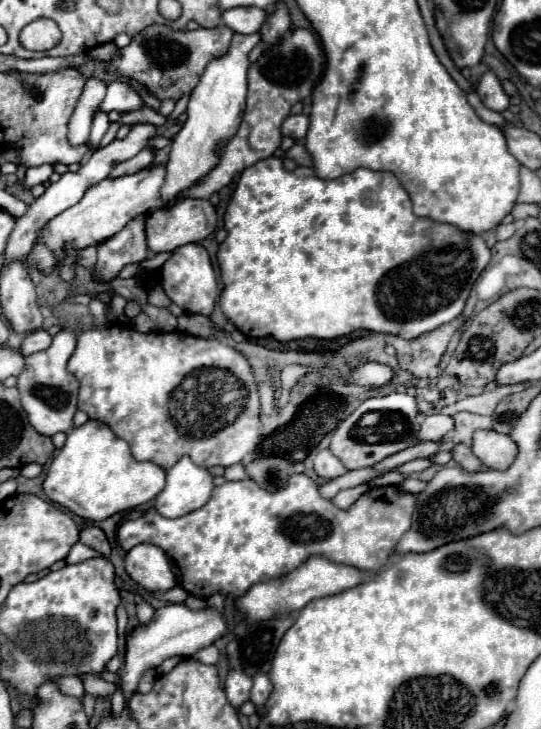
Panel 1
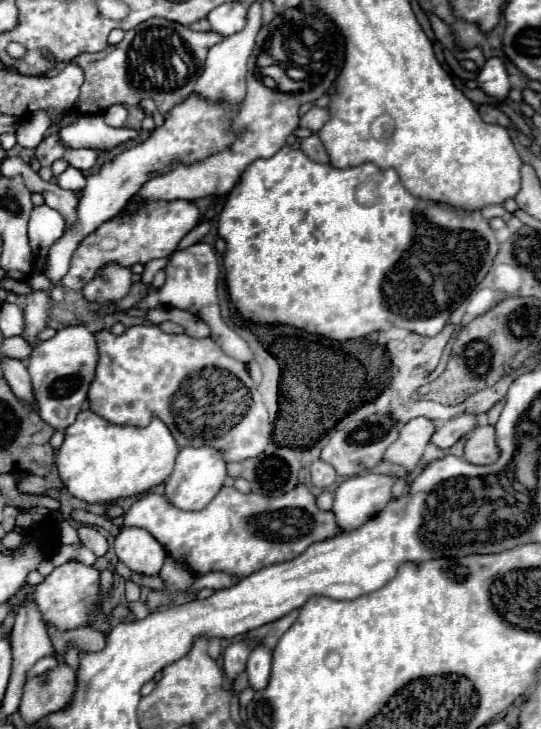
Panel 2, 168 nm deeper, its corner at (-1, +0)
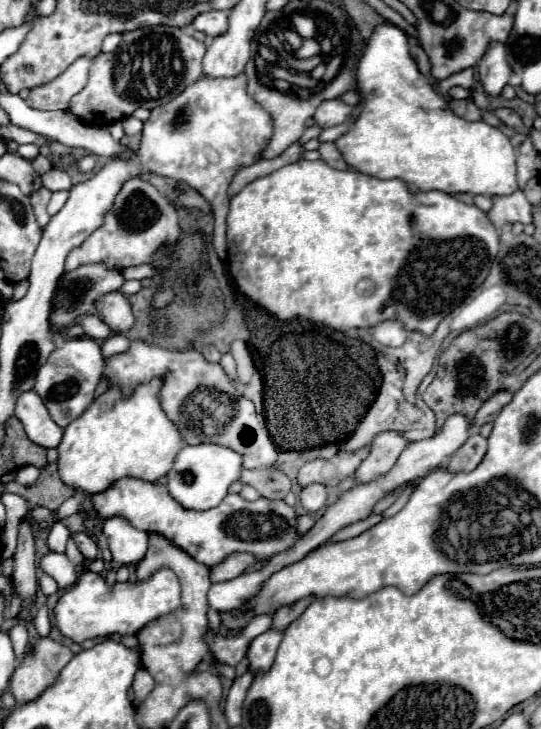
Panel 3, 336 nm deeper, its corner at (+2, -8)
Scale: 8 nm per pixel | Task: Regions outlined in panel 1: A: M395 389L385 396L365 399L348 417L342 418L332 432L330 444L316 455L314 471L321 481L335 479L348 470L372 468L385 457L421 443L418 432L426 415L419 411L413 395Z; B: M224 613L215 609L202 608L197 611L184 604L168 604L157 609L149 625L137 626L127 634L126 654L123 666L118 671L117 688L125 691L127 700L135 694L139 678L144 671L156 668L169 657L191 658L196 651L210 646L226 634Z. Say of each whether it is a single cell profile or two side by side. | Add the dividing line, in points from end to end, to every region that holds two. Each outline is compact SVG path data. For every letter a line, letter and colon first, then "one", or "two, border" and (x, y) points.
A: two, border (328, 447), (338, 459), (347, 470)
B: one

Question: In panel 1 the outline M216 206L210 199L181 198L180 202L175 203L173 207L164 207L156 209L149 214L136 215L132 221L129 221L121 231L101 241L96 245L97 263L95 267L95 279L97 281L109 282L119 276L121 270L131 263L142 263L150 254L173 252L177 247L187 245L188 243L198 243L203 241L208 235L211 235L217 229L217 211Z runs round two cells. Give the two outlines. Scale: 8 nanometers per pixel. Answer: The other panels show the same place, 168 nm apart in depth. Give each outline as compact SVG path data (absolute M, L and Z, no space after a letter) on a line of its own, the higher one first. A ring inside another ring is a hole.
M181 198L173 207L146 214L146 237L150 254L173 252L177 247L203 241L217 229L216 206L210 199Z
M146 214L136 215L121 231L96 245L95 279L109 282L131 263L142 263L150 256L146 237Z

